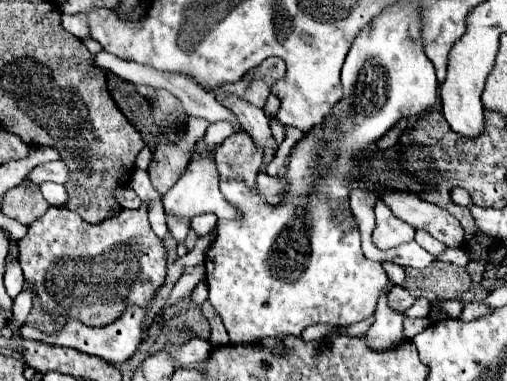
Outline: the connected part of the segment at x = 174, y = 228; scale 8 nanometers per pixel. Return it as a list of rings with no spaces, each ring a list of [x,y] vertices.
[[[167,218],[167,226],[169,226],[169,232],[175,238],[175,242],[177,244],[183,244],[185,238],[187,238],[187,232],[189,232],[189,222],[175,220],[175,218]]]

